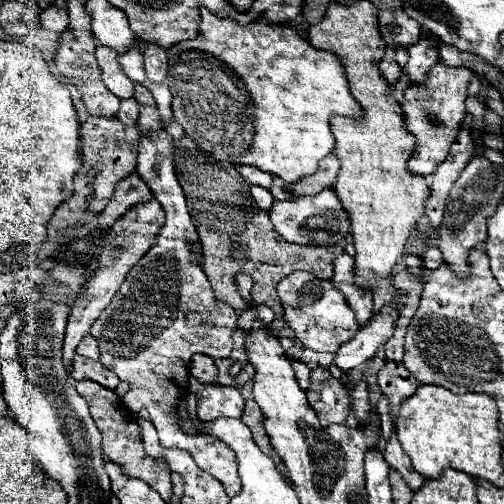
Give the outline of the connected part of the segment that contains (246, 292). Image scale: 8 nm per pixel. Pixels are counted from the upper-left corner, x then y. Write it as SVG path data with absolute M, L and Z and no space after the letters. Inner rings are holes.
M238 273L236 275L236 283L240 287L240 293L244 299L250 299L250 291L252 291L252 279L250 275L244 275L244 273Z

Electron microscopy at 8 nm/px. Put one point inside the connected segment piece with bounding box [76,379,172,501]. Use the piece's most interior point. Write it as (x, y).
(121, 443)

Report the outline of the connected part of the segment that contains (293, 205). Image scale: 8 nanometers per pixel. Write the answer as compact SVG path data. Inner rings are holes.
M324 189L310 199L300 197L298 201L276 201L270 209L270 221L286 241L300 245L342 245L350 233L348 215L342 209L334 189Z

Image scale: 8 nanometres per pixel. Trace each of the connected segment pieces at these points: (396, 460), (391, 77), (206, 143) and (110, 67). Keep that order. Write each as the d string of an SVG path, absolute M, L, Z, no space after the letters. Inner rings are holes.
M392 433L392 439L386 443L384 459L386 459L386 463L388 463L394 471L402 473L402 477L406 479L406 483L408 483L408 487L410 487L412 491L418 491L418 487L422 487L422 483L426 481L422 475L418 475L418 473L414 471L414 467L412 467L412 463L410 463L410 457L404 453L404 449L402 449L402 445L398 443L398 439L396 439L394 433Z
M386 55L380 63L378 63L378 67L380 67L380 73L382 73L382 77L392 85L392 83L396 83L398 81L398 77L400 77L400 73L402 73L402 67L390 57L390 55Z
M200 9L200 13L202 13L200 35L196 39L192 39L192 41L182 41L182 43L178 43L178 45L174 45L174 47L168 49L168 61L170 61L168 87L172 91L174 119L184 127L186 135L190 139L194 139L206 153L214 155L220 161L230 161L234 165L254 165L254 167L258 167L262 171L270 171L270 173L278 175L286 183L296 183L304 175L314 175L314 171L318 171L318 167L320 167L320 159L324 159L326 155L330 155L334 151L334 147L336 147L334 133L330 131L330 119L334 115L358 119L364 113L358 107L358 101L350 95L346 71L342 69L340 59L334 53L330 53L330 51L318 51L298 31L294 31L290 27L268 25L268 23L250 23L248 27L242 27L242 25L238 25L232 19L218 19L208 9Z
M96 47L96 61L102 71L102 79L106 87L118 97L118 99L128 99L134 95L132 81L126 77L126 73L120 69L116 51L110 51L110 47Z

